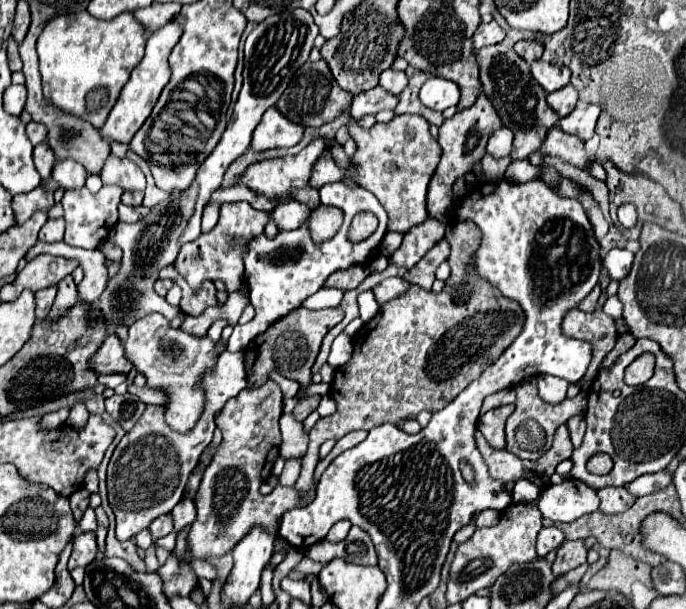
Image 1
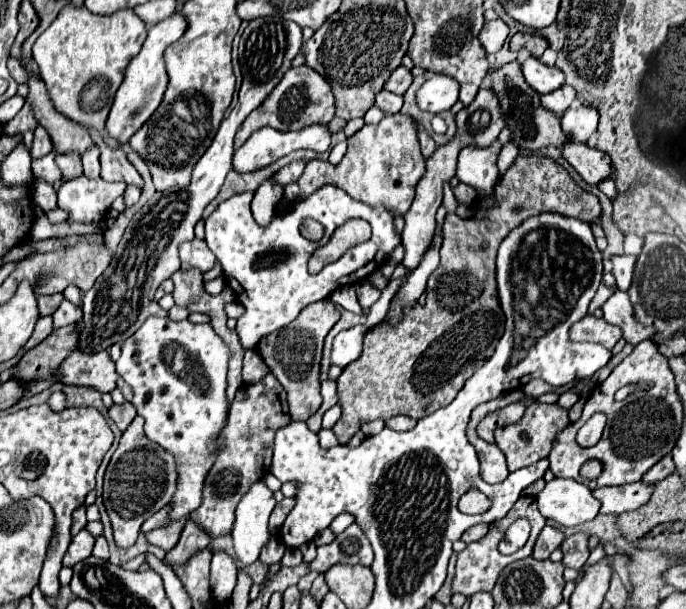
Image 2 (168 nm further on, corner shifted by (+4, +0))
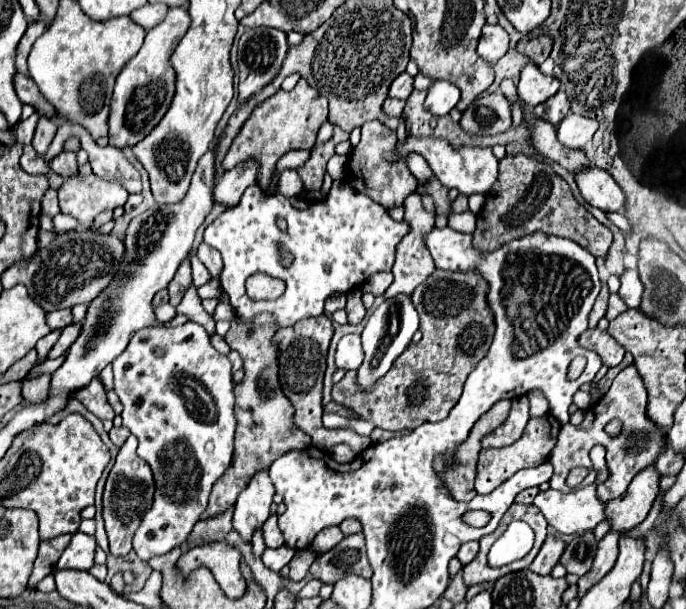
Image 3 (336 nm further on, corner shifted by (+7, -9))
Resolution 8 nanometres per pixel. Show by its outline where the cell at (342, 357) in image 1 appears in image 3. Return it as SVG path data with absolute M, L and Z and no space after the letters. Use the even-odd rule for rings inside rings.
M345 335L339 345L337 345L337 355L335 363L339 369L355 369L363 363L363 349L361 349L361 339L359 335Z

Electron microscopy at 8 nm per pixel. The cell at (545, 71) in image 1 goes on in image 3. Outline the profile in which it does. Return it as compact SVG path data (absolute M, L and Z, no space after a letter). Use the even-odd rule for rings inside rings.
M527 63L521 71L521 81L517 85L519 97L529 105L535 107L543 101L547 101L551 95L559 91L559 81L555 77L547 77L539 71L535 63Z

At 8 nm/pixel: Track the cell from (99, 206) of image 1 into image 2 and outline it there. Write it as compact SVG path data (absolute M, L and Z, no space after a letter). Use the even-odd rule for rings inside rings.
M80 176L76 180L62 182L58 190L58 206L68 212L68 222L100 222L106 218L110 204L122 196L124 182L88 180Z

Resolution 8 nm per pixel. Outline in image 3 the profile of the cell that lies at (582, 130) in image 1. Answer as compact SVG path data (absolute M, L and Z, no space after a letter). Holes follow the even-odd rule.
M567 113L565 119L557 127L557 137L569 149L583 149L585 143L591 141L591 137L595 135L597 125L599 123L595 119Z

